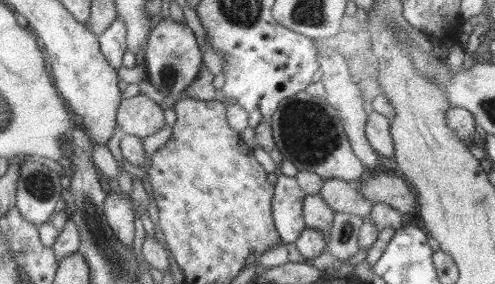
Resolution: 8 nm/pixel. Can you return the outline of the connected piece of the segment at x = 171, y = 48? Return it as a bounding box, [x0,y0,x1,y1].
[145,19,202,100]

